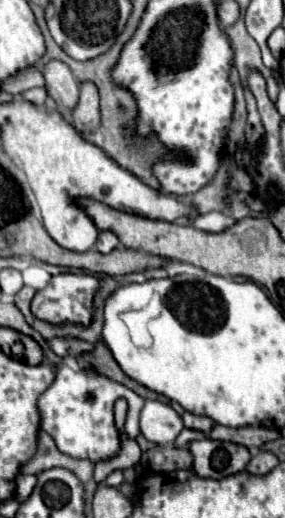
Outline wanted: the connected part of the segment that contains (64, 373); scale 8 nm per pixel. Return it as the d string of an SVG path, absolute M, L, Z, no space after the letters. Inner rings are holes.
M66 364L56 366L54 382L42 392L38 398L38 410L40 410L40 427L54 440L57 448L72 458L90 458L92 464L100 460L110 460L120 452L120 432L116 428L114 420L114 402L118 398L126 398L128 402L128 414L124 422L124 432L128 438L136 438L140 434L138 418L144 406L144 398L132 392L130 388L110 380L108 376L96 372L96 370L72 370ZM86 396L94 396L92 400L86 400ZM84 416L90 420L90 436L84 426Z

